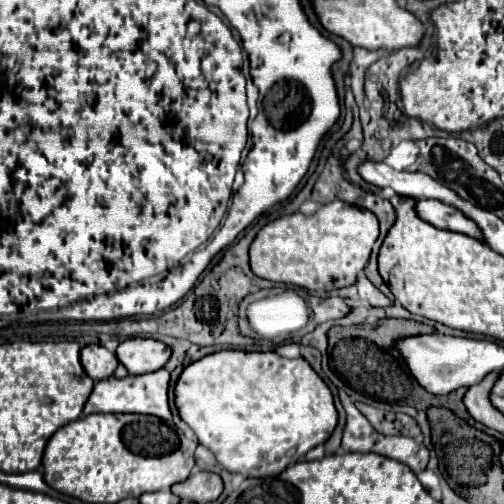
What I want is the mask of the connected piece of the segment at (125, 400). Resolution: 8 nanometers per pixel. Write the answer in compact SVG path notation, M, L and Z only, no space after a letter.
M165 368L141 376L127 376L123 380L111 376L107 380L99 380L93 386L93 392L85 404L83 414L95 414L95 412L137 412L137 414L151 414L161 420L169 420L169 372Z

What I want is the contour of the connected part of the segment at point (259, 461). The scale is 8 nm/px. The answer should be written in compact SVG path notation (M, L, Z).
M221 350L221 352L215 352L215 354L203 356L201 360L189 364L189 366L181 372L181 376L179 376L177 384L175 384L175 406L177 406L177 410L179 410L181 420L195 432L199 444L205 446L207 450L211 450L213 456L215 456L215 460L217 460L225 470L229 470L231 474L233 474L233 472L239 472L239 474L243 474L243 476L247 476L247 478L279 476L285 466L299 462L311 448L315 448L317 444L323 444L323 442L331 436L331 432L335 430L335 426L337 426L337 410L335 410L335 404L333 404L333 394L331 394L331 390L327 388L327 384L315 374L315 370L313 370L303 358L289 360L289 358L279 356L277 352Z

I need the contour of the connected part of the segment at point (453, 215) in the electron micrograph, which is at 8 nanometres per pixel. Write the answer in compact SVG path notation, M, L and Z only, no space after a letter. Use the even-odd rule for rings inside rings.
M419 200L417 214L419 214L419 218L427 220L429 224L433 224L437 228L461 232L465 236L479 240L479 242L485 242L481 228L471 218L467 218L461 210L451 208L449 204L441 204L439 200Z

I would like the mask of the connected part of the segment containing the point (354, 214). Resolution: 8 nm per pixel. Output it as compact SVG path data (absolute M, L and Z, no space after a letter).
M329 202L319 206L311 216L295 212L267 222L249 246L249 264L259 278L293 284L309 292L331 292L355 284L377 236L379 222L373 212L351 204Z

